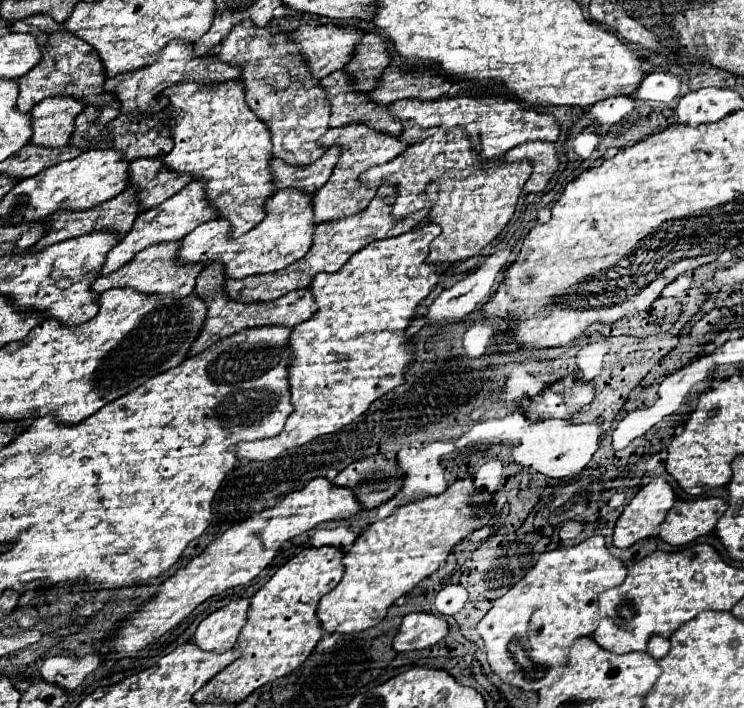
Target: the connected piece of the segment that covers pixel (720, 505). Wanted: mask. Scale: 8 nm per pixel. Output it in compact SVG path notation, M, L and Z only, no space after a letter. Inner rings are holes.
M719 497L679 501L669 517L661 523L659 537L669 545L687 545L715 529L717 519L727 511L727 503Z

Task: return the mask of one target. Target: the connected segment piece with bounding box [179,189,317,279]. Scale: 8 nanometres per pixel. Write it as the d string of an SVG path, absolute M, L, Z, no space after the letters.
M281 189L267 201L267 215L261 225L253 227L245 235L233 239L229 237L231 223L223 219L213 219L209 223L199 225L181 241L179 259L185 263L199 261L217 261L225 265L227 277L247 277L259 273L271 273L285 269L287 265L301 259L313 245L313 231L317 221L313 217L313 195L299 189Z

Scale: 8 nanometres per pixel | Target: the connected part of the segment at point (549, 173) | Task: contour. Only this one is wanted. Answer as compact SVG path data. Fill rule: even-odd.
M527 141L523 145L513 147L505 153L503 161L521 161L531 159L533 161L533 173L525 183L525 193L539 193L547 187L549 179L555 175L559 167L559 153L555 143L549 141Z

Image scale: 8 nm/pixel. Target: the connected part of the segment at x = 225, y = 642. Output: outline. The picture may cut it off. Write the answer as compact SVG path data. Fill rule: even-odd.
M239 599L211 613L197 627L193 635L193 643L205 651L215 651L215 653L225 653L227 649L233 649L239 631L247 621L247 609L249 609L249 601Z

